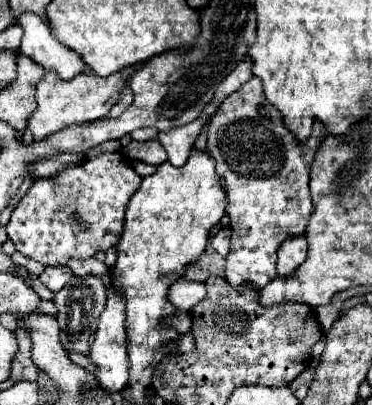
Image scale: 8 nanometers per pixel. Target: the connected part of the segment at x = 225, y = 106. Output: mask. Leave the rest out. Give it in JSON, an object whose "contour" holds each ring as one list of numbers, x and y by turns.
{"contour":[[253,77,239,91,231,93,213,115,207,129,207,153,215,159,217,175,227,181,227,215,231,219,231,249,225,263,225,279,233,289,243,285,253,285,263,289,269,281,277,277,275,261,279,245,289,237,299,237,305,233,309,215,313,211,309,195,309,169,317,147,321,143,321,133,313,133,305,143,297,143,289,129,283,125,279,111,265,99,263,83]]}

